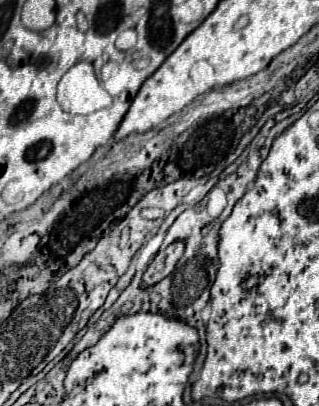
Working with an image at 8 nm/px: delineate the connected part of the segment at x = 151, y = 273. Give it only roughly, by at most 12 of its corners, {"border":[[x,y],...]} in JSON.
{"border":[[175,241],[147,267],[141,287],[153,287],[171,275],[183,255],[183,243]]}

